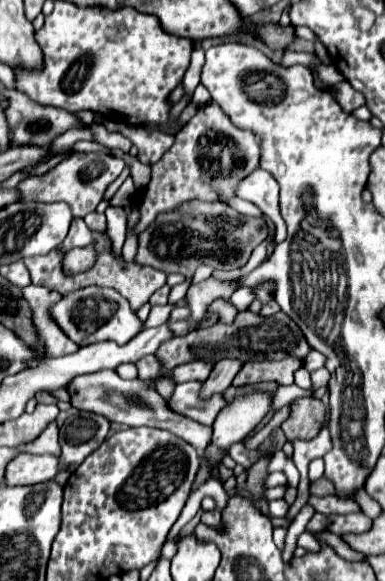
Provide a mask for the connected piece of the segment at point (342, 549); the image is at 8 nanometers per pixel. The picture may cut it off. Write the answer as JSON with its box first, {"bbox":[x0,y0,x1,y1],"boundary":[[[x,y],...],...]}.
{"bbox":[314,530,366,561],"boundary":[[[326,530],[314,535],[320,539],[323,539],[330,547],[335,549],[335,552],[340,557],[343,557],[348,561],[362,561],[366,559],[366,555],[350,548],[350,546],[341,538],[340,535],[333,534]]]}

